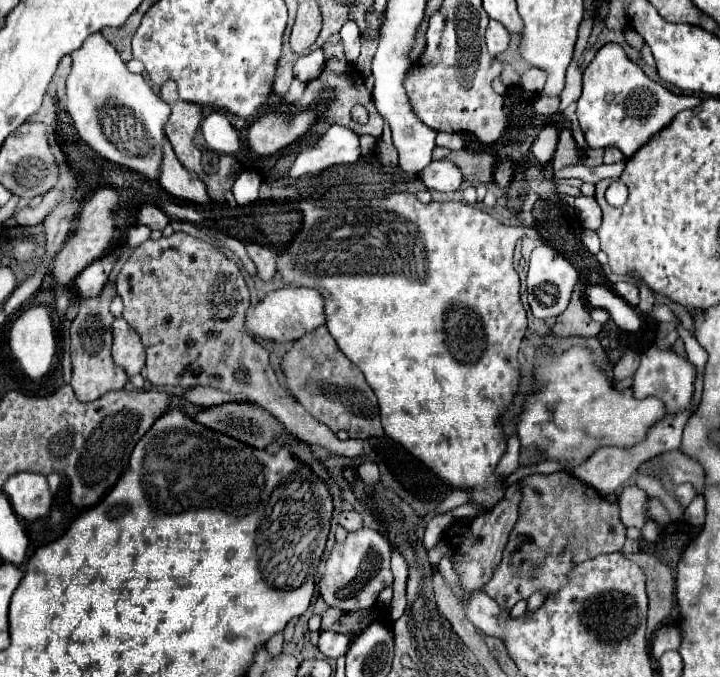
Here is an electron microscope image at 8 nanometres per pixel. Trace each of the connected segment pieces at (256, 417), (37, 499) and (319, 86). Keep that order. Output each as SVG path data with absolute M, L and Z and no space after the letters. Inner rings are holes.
M235 402L211 406L205 412L197 414L195 420L211 430L229 434L255 448L265 448L273 442L275 434L283 430L283 426L265 410Z
M19 472L5 482L3 492L11 500L15 514L23 520L43 518L51 508L47 478L41 474Z
M329 58L327 64L325 64L325 68L323 68L323 72L321 72L315 80L307 82L307 88L305 88L303 96L301 96L295 104L285 104L285 106L283 106L283 112L285 112L285 114L303 112L303 110L307 110L311 104L325 104L327 120L329 120L331 124L349 126L349 128L351 128L353 132L357 132L359 136L361 136L361 134L371 134L371 136L379 138L381 132L383 132L383 118L381 118L379 112L375 110L371 92L367 90L365 80L363 80L363 76L359 74L359 70L357 70L355 66L349 66L349 62L341 62L341 60L337 60L337 58ZM355 104L363 104L363 106L369 110L369 122L367 122L365 126L361 126L361 124L357 124L357 122L351 120L351 108L353 108Z

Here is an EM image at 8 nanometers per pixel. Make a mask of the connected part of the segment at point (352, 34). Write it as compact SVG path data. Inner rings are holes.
M349 20L343 28L341 28L341 40L343 40L343 46L345 46L345 56L351 64L355 64L357 56L359 56L359 40L361 40L361 34L359 34L359 26L355 24L355 20Z

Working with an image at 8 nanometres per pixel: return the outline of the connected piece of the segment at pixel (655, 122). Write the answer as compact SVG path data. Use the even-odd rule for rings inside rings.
M605 44L583 72L583 94L577 100L577 118L589 148L613 146L613 148L619 148L627 158L631 158L639 148L643 148L643 144L647 144L647 140L651 140L651 136L657 136L667 124L671 124L671 120L681 110L695 108L699 104L701 104L699 96L677 96L677 94L671 94L661 84L653 82L635 62L631 62L625 56L619 44Z

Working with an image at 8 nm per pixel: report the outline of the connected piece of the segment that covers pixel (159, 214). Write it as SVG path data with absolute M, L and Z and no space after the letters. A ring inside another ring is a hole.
M142 204L139 210L138 222L149 226L151 230L162 231L169 223L169 218L157 205Z

